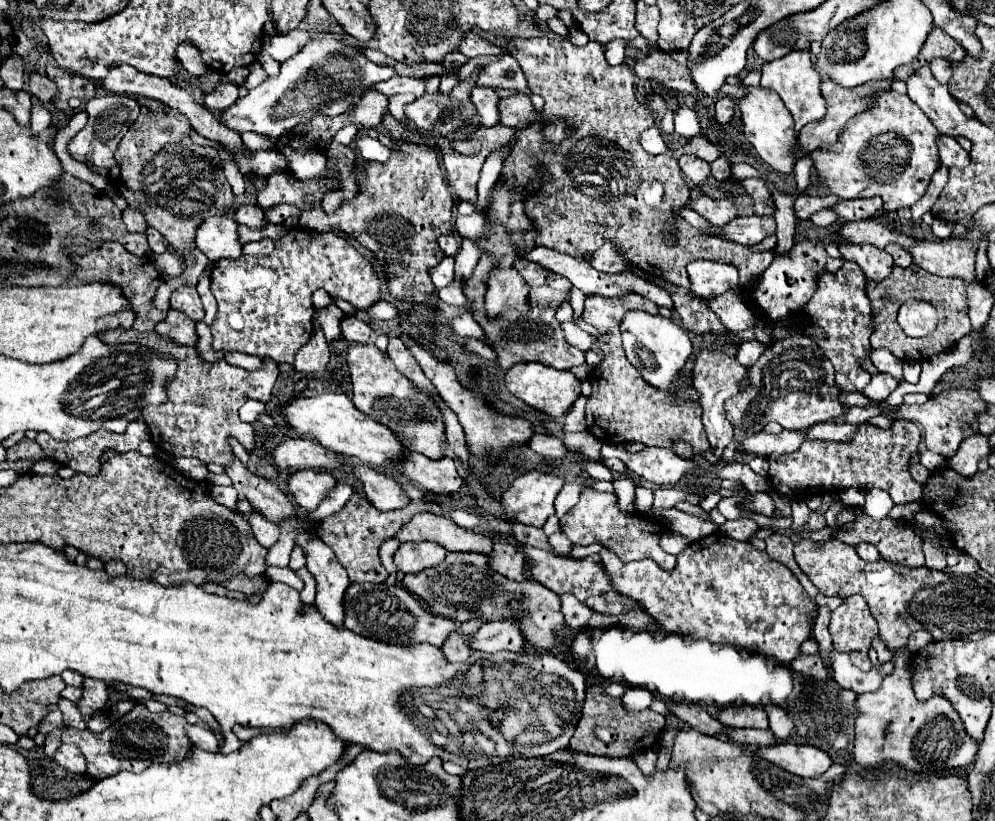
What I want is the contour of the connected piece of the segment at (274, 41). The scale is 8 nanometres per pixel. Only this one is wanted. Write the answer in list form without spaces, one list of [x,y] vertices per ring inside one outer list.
[[[288,31],[288,35],[276,35],[276,37],[272,37],[272,39],[268,39],[266,43],[264,43],[264,51],[268,51],[268,55],[272,57],[272,59],[276,59],[276,61],[286,61],[286,59],[290,59],[292,55],[296,55],[308,41],[312,39],[312,33],[308,33],[308,31]]]

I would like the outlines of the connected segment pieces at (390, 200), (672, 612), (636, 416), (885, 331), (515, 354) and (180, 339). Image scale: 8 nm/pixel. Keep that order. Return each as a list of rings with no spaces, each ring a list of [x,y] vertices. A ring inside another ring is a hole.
[[[418,143],[396,145],[398,151],[392,151],[392,157],[386,163],[364,163],[364,177],[358,183],[358,197],[348,203],[344,201],[342,209],[332,215],[324,213],[322,207],[316,205],[316,209],[308,209],[308,213],[300,217],[300,225],[308,227],[308,221],[312,221],[313,231],[339,230],[352,235],[382,261],[392,297],[426,303],[434,291],[428,269],[444,259],[438,237],[452,231],[454,199],[444,181],[434,147]]]
[[[712,533],[700,541],[690,543],[680,555],[674,571],[662,571],[652,559],[634,563],[622,563],[612,551],[600,551],[602,563],[616,583],[616,589],[626,597],[636,599],[650,613],[664,633],[690,635],[692,639],[706,639],[718,645],[732,645],[750,653],[774,657],[778,663],[788,665],[800,651],[800,645],[810,637],[810,617],[816,605],[810,601],[806,591],[794,573],[774,561],[766,551],[758,551],[750,541],[736,541],[722,533]]]
[[[624,293],[622,297],[612,297],[612,299],[606,299],[606,297],[586,297],[586,305],[584,305],[584,315],[582,319],[596,327],[600,337],[598,337],[598,349],[602,351],[604,359],[600,363],[600,369],[594,369],[592,371],[592,395],[586,403],[586,425],[588,425],[588,431],[598,437],[602,443],[632,443],[632,441],[640,441],[644,445],[656,445],[656,447],[668,447],[672,449],[676,441],[684,441],[692,447],[694,453],[702,453],[702,451],[708,451],[708,439],[706,433],[704,433],[704,425],[702,424],[702,409],[696,401],[684,401],[680,397],[674,397],[670,393],[664,393],[664,391],[656,391],[652,389],[652,385],[648,385],[640,373],[630,365],[630,361],[626,359],[624,355],[624,349],[622,349],[622,339],[620,339],[620,323],[624,319],[624,315],[628,311],[646,311],[650,315],[658,315],[658,307],[648,301],[646,297],[642,297],[640,293]]]
[[[910,265],[908,269],[900,269],[894,267],[892,275],[886,277],[880,283],[868,281],[868,297],[872,301],[872,313],[876,313],[876,325],[874,325],[874,333],[870,337],[872,347],[874,349],[888,349],[892,351],[898,359],[902,361],[924,361],[930,359],[932,355],[938,355],[942,351],[948,351],[958,339],[962,339],[964,335],[970,333],[970,319],[968,319],[968,299],[966,299],[966,287],[964,281],[960,281],[958,277],[938,277],[932,275],[924,269],[920,269],[918,265]],[[908,299],[922,299],[932,303],[938,309],[938,327],[934,333],[930,333],[924,339],[912,339],[908,337],[902,327],[896,321],[898,309],[904,301]]]
[[[484,253],[480,257],[472,277],[464,283],[466,305],[456,309],[456,307],[450,307],[450,305],[446,305],[442,301],[434,301],[430,305],[430,309],[436,309],[436,311],[444,313],[446,319],[452,319],[456,315],[464,315],[468,311],[468,307],[472,307],[472,317],[484,329],[490,347],[498,355],[496,363],[504,371],[510,369],[514,363],[526,363],[526,361],[538,361],[542,365],[550,365],[550,367],[558,367],[558,369],[570,369],[574,365],[582,365],[584,363],[584,351],[580,351],[580,349],[566,343],[564,331],[560,329],[560,323],[554,319],[554,313],[562,305],[562,301],[566,299],[572,283],[566,277],[562,277],[558,273],[552,273],[552,271],[548,271],[548,269],[536,265],[536,263],[518,259],[518,261],[514,261],[514,269],[526,279],[526,283],[530,287],[528,311],[504,311],[500,317],[488,317],[486,311],[484,311],[484,295],[486,295],[488,277],[496,269],[496,265],[498,263],[492,257],[492,253]]]
[[[168,311],[166,319],[156,325],[156,333],[168,337],[180,345],[196,345],[196,321],[190,321],[180,311]]]

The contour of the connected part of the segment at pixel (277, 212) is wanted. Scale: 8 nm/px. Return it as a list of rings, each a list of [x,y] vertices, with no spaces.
[[[276,205],[270,211],[266,211],[266,219],[270,223],[284,223],[284,219],[288,217],[300,217],[302,209],[296,205]]]

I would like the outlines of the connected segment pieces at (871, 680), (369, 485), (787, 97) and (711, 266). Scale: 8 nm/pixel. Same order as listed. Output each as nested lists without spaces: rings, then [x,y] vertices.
[[[836,651],[832,661],[834,661],[834,679],[838,681],[838,685],[854,693],[876,691],[882,685],[884,675],[892,671],[892,663],[888,663],[882,665],[882,669],[870,669],[868,673],[864,673],[850,663],[850,657],[846,653],[836,653]]]
[[[352,465],[352,473],[362,483],[368,501],[376,509],[380,509],[380,511],[402,509],[404,505],[410,503],[410,499],[402,491],[402,487],[386,473],[380,473],[380,471],[372,469],[370,465]]]
[[[800,51],[788,53],[788,57],[780,57],[776,61],[764,63],[762,65],[762,81],[760,81],[760,85],[768,87],[768,89],[774,89],[782,97],[786,109],[794,117],[796,131],[800,131],[810,121],[822,119],[824,113],[826,113],[826,101],[820,95],[820,75],[816,73],[808,51],[804,51],[804,53],[800,53]]]
[[[694,261],[688,265],[690,291],[704,299],[724,295],[738,287],[738,271],[734,265],[716,261]]]

